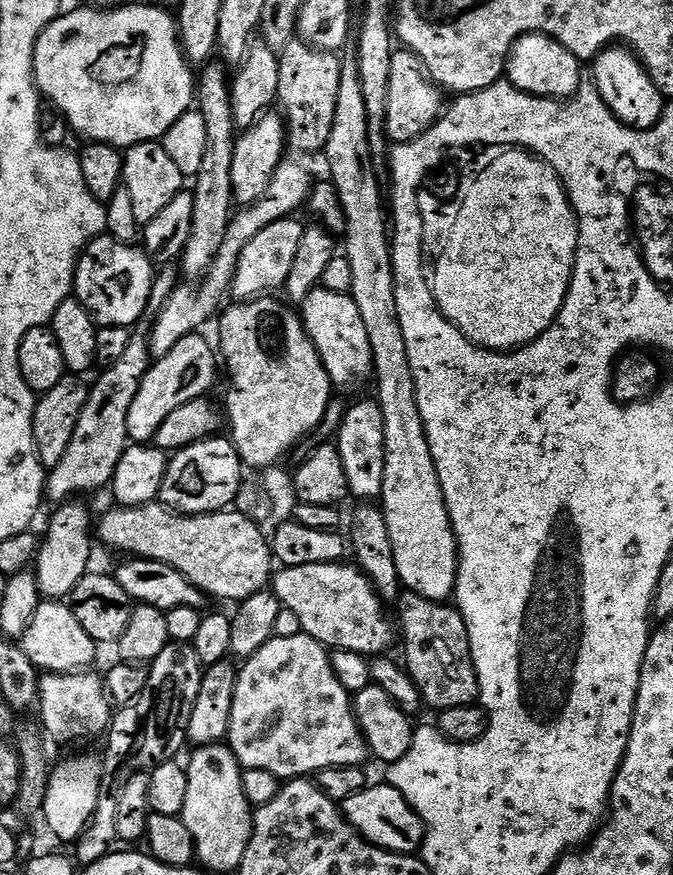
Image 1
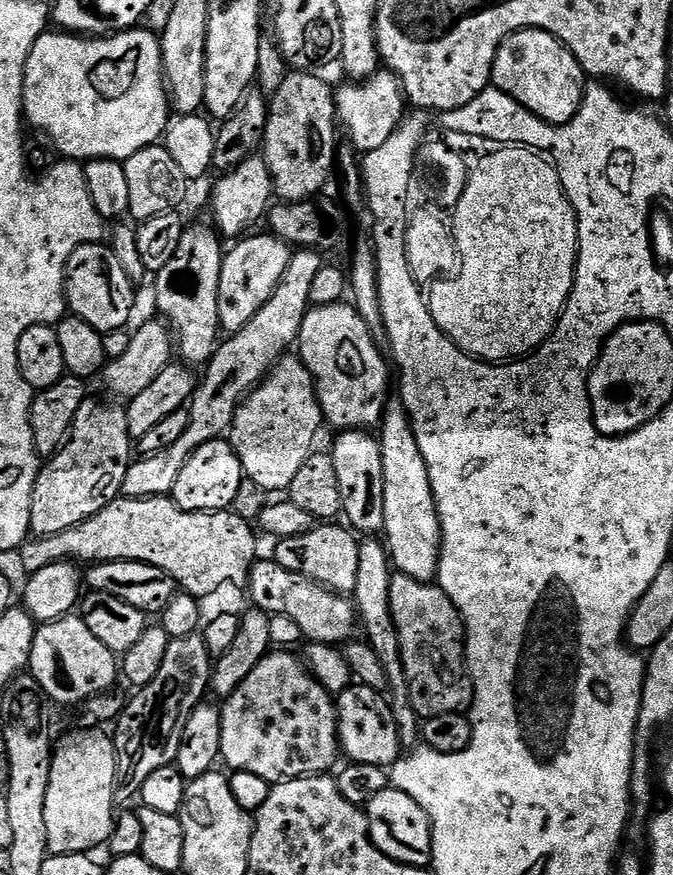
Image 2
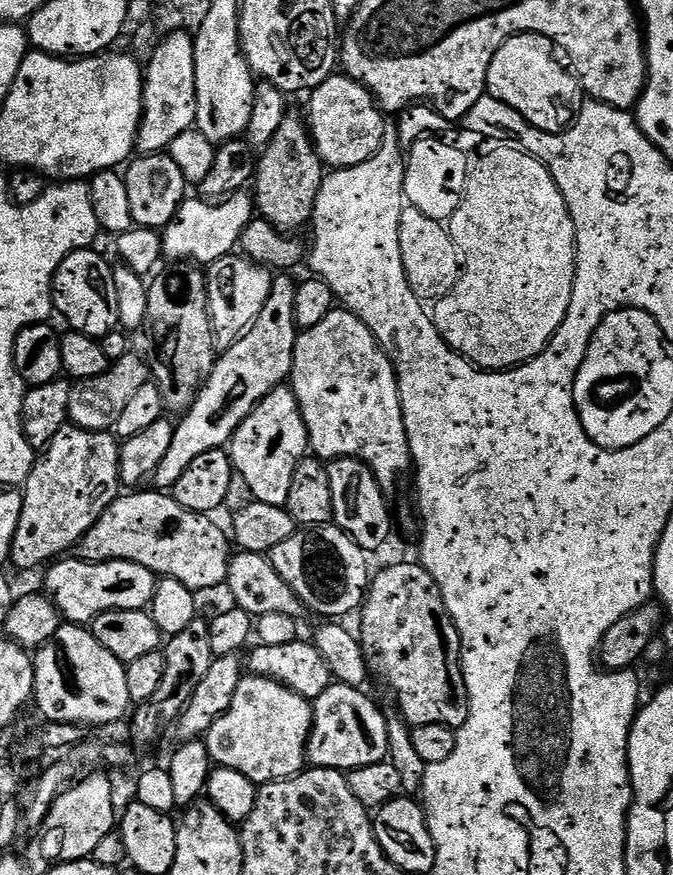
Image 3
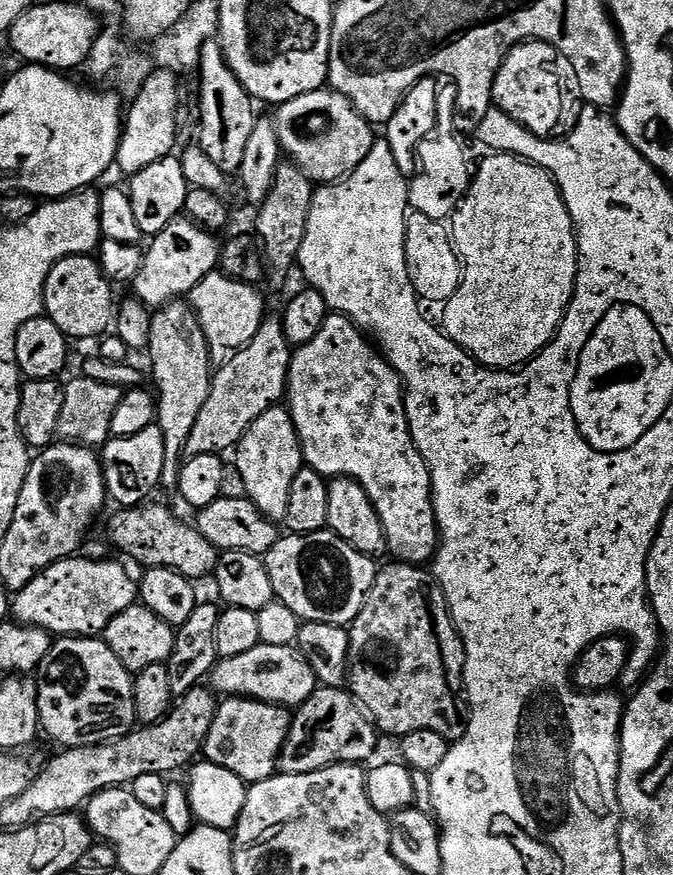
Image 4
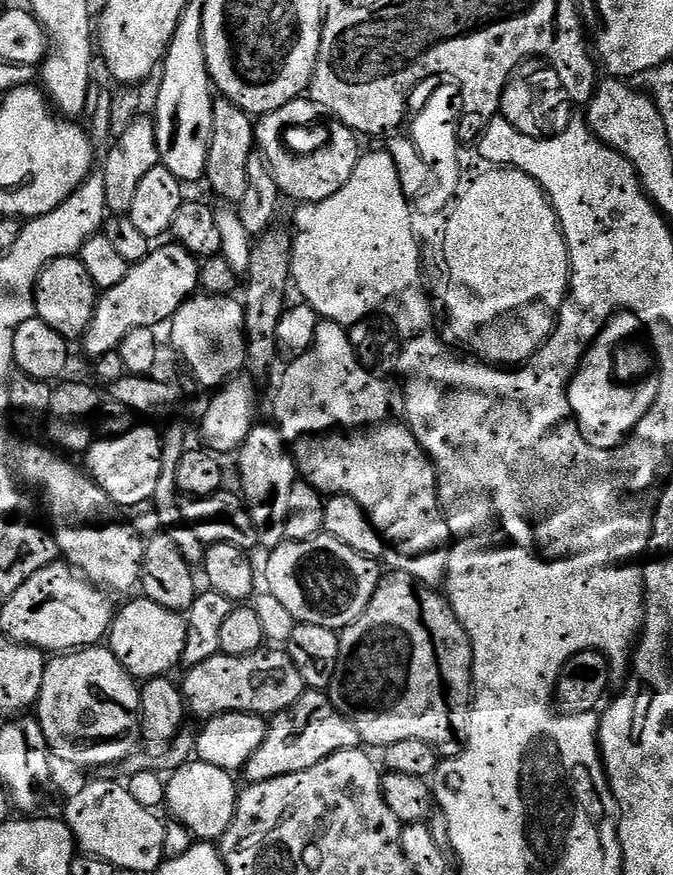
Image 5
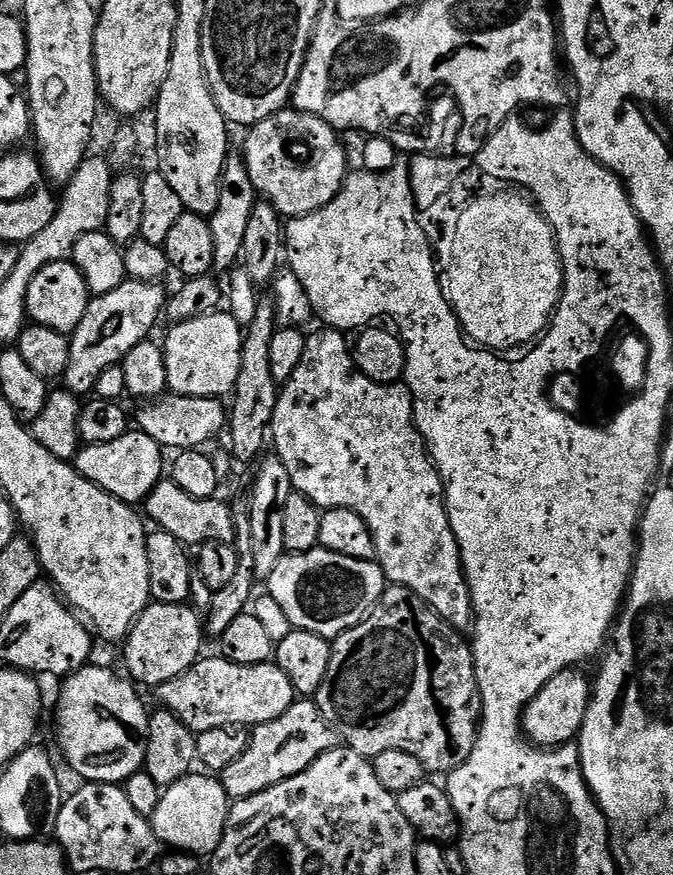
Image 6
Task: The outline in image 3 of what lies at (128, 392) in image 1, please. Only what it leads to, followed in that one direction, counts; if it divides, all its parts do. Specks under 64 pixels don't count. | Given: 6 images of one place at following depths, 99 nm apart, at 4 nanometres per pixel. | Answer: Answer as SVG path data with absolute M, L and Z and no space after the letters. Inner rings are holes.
M71 422L54 434L48 447L43 449L42 455L32 465L32 473L24 483L24 505L18 518L18 530L14 530L10 564L28 572L39 564L51 565L75 549L86 530L90 530L90 526L94 526L94 522L98 522L98 518L102 518L105 510L121 495L120 446L121 441L111 431L91 432L77 428Z

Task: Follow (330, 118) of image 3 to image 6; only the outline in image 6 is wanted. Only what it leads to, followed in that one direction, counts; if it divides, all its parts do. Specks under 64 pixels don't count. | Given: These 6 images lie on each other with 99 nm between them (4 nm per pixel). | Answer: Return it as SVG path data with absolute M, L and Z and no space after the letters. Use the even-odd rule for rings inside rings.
M288 106L284 111L251 125L247 132L242 155L250 182L267 203L274 205L281 217L309 216L340 193L344 177L350 172L348 152L340 141L341 133L322 118ZM295 144L300 144L301 150L308 155L305 160L292 157Z

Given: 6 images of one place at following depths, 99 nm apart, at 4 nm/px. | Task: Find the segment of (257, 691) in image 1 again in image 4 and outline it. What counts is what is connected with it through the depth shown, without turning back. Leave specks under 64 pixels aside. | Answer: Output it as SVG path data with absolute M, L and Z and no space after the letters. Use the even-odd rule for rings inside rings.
M233 696L217 707L214 726L210 726L202 756L209 764L226 766L226 770L238 774L238 778L251 786L277 775L280 753L291 729L292 716L287 707Z

